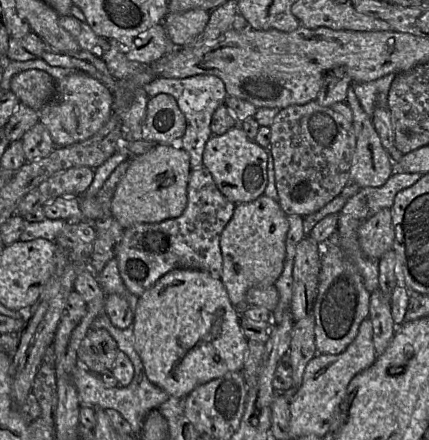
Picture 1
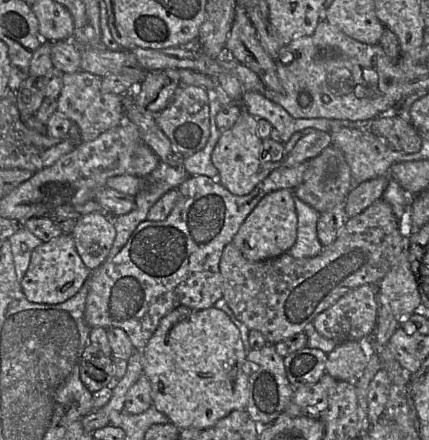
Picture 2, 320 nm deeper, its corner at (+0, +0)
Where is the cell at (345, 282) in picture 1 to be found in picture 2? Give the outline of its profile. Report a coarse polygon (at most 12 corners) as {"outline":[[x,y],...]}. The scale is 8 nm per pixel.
{"outline":[[359,341],[327,354],[326,373],[355,383],[368,362]]}

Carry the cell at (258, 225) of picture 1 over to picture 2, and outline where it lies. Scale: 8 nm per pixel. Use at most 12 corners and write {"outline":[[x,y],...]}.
{"outline":[[293,191],[259,201],[232,241],[248,260],[287,253],[297,239]]}

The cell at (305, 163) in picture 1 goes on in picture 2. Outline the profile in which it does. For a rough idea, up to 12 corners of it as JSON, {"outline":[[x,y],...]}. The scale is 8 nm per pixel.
{"outline":[[330,144],[307,162],[293,194],[319,213],[344,204],[353,182]]}

